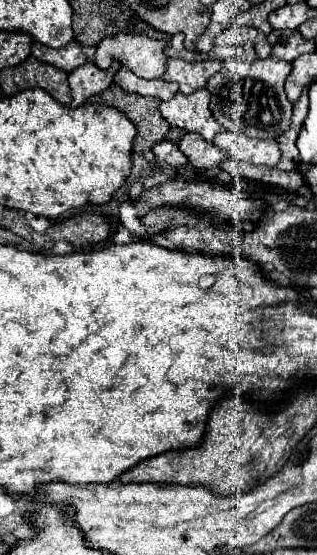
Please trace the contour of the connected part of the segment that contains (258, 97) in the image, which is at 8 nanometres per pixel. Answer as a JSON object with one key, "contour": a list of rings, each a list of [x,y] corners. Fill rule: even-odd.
{"contour":[[[254,50],[222,62],[222,68],[208,80],[210,110],[218,124],[230,132],[242,132],[250,138],[276,140],[290,124],[292,104],[284,94],[284,80],[290,74],[292,64],[270,58],[258,58]]]}

